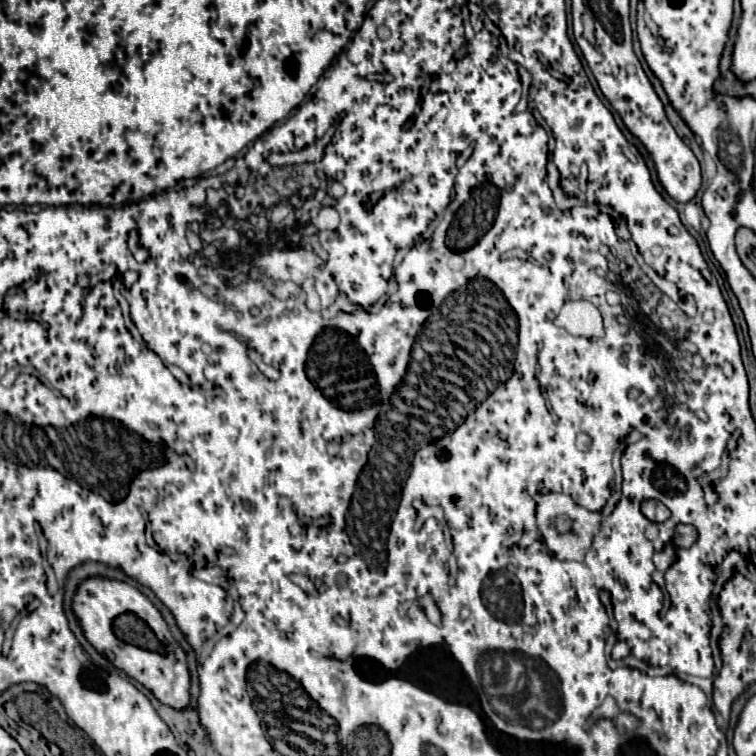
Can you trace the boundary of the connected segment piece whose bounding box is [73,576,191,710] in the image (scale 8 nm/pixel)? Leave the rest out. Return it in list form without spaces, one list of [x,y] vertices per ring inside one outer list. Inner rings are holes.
[[[99,576],[87,578],[75,590],[73,612],[83,628],[85,638],[89,640],[89,644],[99,654],[103,654],[113,666],[117,666],[127,676],[131,676],[133,680],[143,684],[147,690],[151,690],[161,704],[167,704],[177,710],[181,710],[189,704],[191,680],[189,680],[189,670],[187,670],[187,662],[185,662],[185,652],[171,636],[159,610],[135,586],[131,586],[127,582],[111,580],[111,578],[99,578]],[[159,642],[163,644],[163,652],[161,652]],[[133,644],[141,646],[141,648],[135,648]]]

